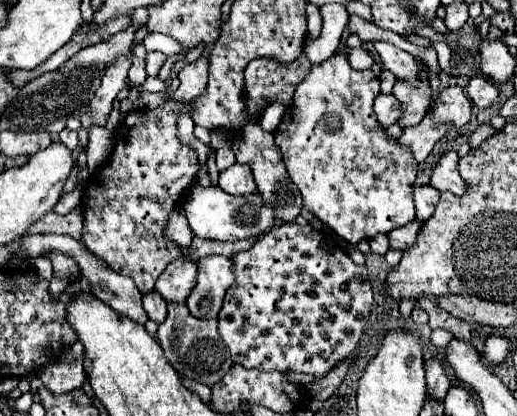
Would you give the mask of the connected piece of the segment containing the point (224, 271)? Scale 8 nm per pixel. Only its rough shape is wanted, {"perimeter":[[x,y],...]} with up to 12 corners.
{"perimeter":[[230,258],[198,260],[186,300],[196,318],[216,318],[234,274]]}

